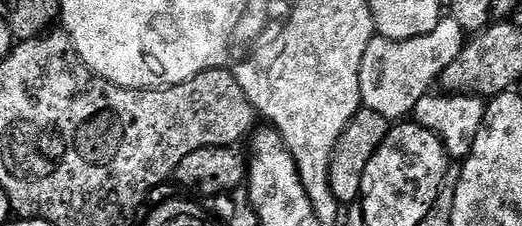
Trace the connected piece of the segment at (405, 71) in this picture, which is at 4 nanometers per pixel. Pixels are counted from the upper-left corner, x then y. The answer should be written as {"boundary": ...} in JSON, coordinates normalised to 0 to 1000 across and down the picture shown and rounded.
{"boundary":[[[866,75],[847,80],[826,146],[805,155],[793,173],[739,173],[716,168],[711,195],[711,292],[703,314],[703,358],[693,363],[692,434],[701,478],[709,473],[722,509],[738,527],[768,527],[774,509],[789,513],[807,465],[807,442],[824,416],[835,350],[843,354],[862,288],[881,252],[895,204],[895,142],[879,111],[879,93]]]}

